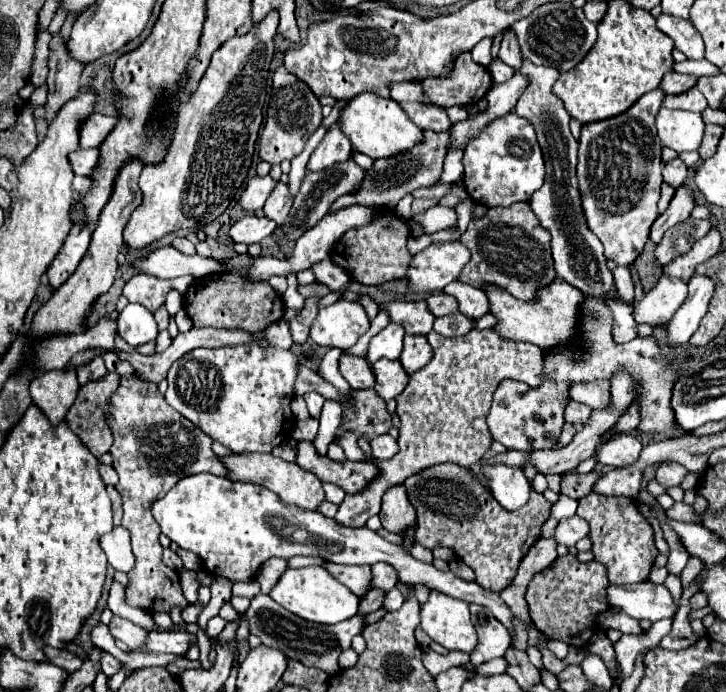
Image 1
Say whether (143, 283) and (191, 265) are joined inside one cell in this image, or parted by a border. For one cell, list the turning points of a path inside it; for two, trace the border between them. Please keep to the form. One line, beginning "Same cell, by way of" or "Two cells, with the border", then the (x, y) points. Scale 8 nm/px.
Two cells, with the border (141, 273), (150, 274), (151, 276), (155, 276), (155, 278), (160, 278), (163, 280), (171, 280), (187, 275), (193, 276), (195, 278)

